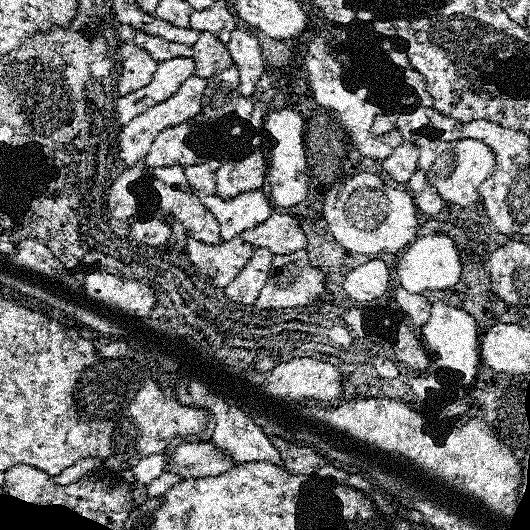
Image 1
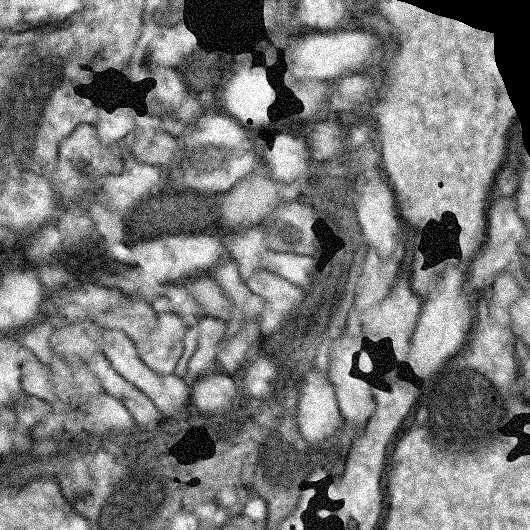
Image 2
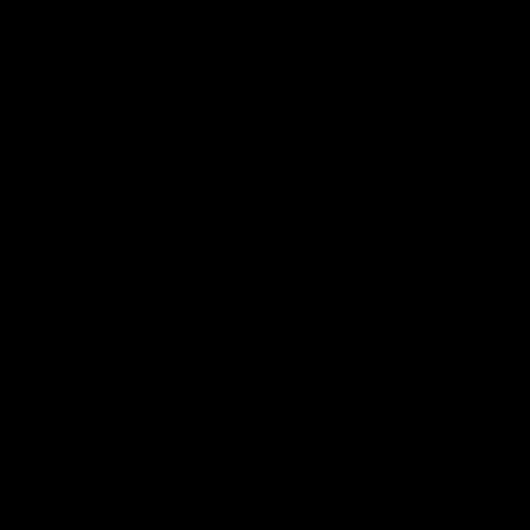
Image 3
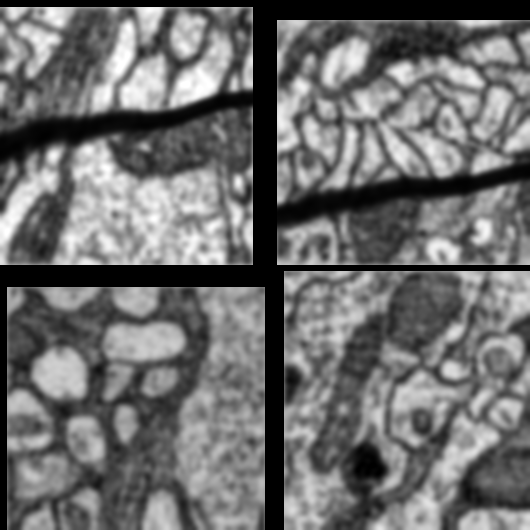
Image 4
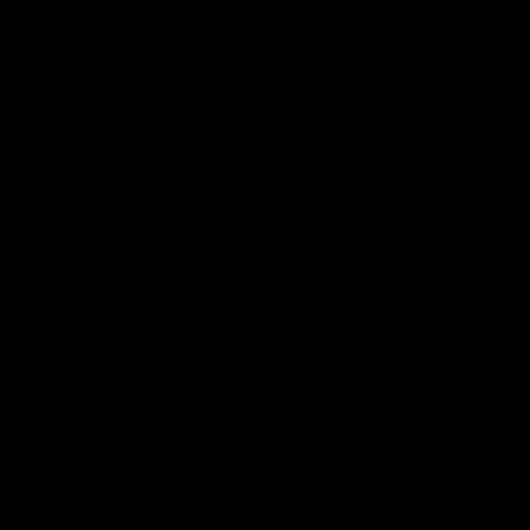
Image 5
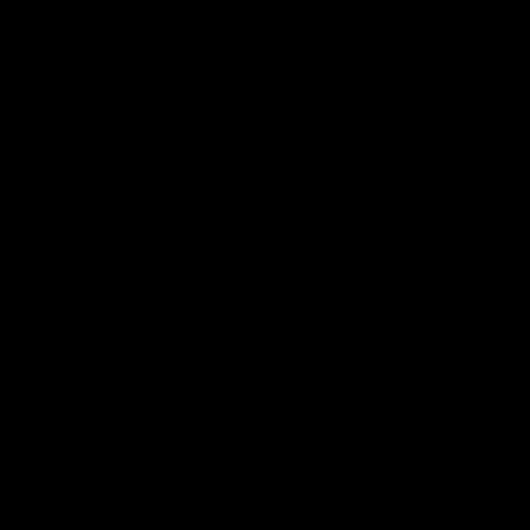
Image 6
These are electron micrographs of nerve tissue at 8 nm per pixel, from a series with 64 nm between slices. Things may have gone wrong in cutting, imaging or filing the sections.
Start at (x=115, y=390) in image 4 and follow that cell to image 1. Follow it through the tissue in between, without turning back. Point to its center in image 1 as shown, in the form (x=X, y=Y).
(x=417, y=308)

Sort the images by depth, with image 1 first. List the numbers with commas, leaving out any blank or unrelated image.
1, 2, 4

